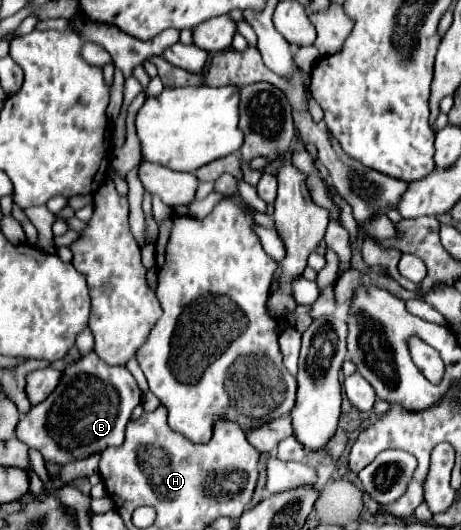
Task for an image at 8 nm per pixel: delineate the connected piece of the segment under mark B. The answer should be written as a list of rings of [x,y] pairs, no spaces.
[[[88,352],[62,372],[56,390],[44,402],[22,416],[16,426],[16,438],[38,450],[44,462],[64,466],[100,454],[106,448],[122,446],[126,424],[140,398],[142,392],[126,366],[108,366],[94,352]]]

